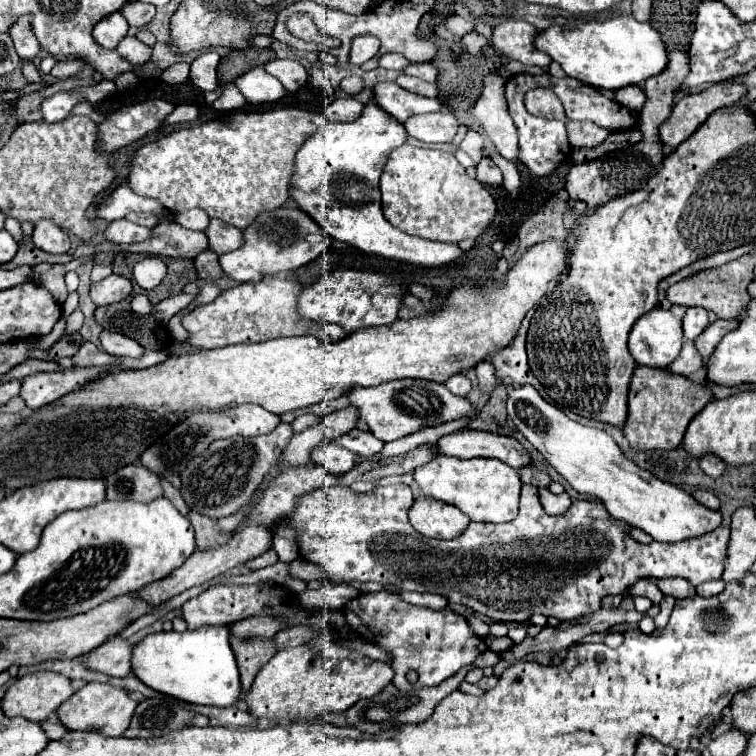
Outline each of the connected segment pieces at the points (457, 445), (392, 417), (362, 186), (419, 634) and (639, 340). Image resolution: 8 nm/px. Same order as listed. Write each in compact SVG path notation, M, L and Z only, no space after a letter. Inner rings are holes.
M460 430L448 436L442 436L434 448L438 454L448 454L456 458L498 458L504 464L520 470L532 464L532 458L528 450L510 436L498 436L490 432L478 432L478 430Z
M406 378L402 382L386 382L382 386L370 388L354 386L354 390L348 394L348 400L360 410L360 420L364 420L374 432L374 436L384 442L410 436L426 426L438 426L460 418L472 420L476 416L476 406L468 398L452 394L444 384L426 380Z
M374 102L354 122L328 122L296 154L296 172L292 176L292 198L310 214L334 240L350 244L362 252L402 260L416 266L442 266L458 260L464 252L456 244L414 238L390 226L380 206L380 174L388 156L400 144L406 144L404 124L394 122Z
M380 590L374 594L356 596L344 606L344 614L352 630L360 632L368 640L374 640L394 656L392 668L396 674L392 682L398 690L438 686L442 680L454 676L460 668L470 666L478 654L482 654L484 642L470 630L466 618L456 614L450 606L442 610L430 610L408 604L396 594ZM408 670L418 672L416 684L408 682Z
M654 308L640 316L628 340L636 364L650 368L668 368L680 354L682 344L682 320L662 308Z

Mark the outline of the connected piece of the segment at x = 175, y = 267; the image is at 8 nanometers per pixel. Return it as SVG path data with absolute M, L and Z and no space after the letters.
M162 258L162 262L168 266L168 274L160 286L154 290L148 290L148 298L152 304L158 304L160 300L168 298L170 294L182 292L182 286L188 282L196 282L198 274L192 260L182 258Z

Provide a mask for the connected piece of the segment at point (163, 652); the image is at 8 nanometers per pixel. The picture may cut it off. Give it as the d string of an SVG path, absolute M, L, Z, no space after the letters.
M206 626L186 632L158 632L134 646L132 672L152 690L190 704L236 706L242 696L240 672L228 642L228 626Z

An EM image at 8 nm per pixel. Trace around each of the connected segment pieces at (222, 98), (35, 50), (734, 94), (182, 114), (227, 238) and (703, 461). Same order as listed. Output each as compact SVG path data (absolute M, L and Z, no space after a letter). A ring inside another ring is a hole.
M228 84L228 86L222 90L222 94L216 98L216 102L214 102L212 106L214 106L216 110L228 112L228 110L238 110L238 108L242 108L244 104L246 104L246 100L242 98L240 90L234 88L232 84Z
M26 14L22 16L12 28L10 28L10 36L12 36L12 42L14 42L14 48L18 52L18 56L22 60L34 60L38 54L40 54L40 44L38 40L34 38L34 32L31 29L32 16Z
M728 78L726 84L714 84L702 92L696 94L686 94L680 98L680 102L672 108L670 118L660 126L660 138L666 146L680 146L684 140L688 140L716 110L726 108L726 106L736 106L748 92L748 86L744 82L736 82L732 78Z
M182 104L182 106L176 106L176 110L162 122L162 124L180 124L180 122L192 122L196 120L198 116L198 108L192 106L192 104Z
M210 220L208 228L204 230L210 242L210 250L216 254L226 254L230 250L236 250L242 246L242 230L222 222L222 220Z
M704 454L698 462L700 462L700 468L712 478L718 478L724 472L724 466L726 466L716 454Z

